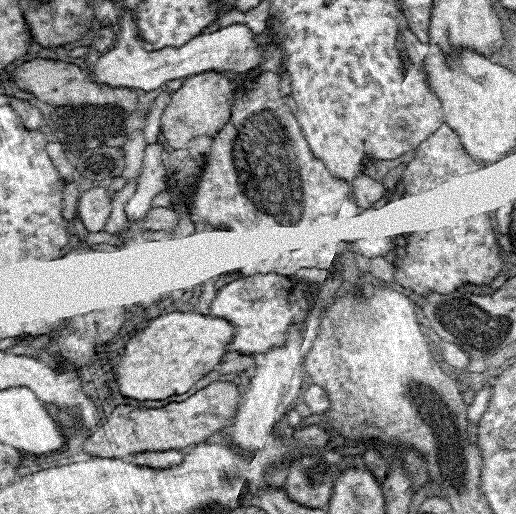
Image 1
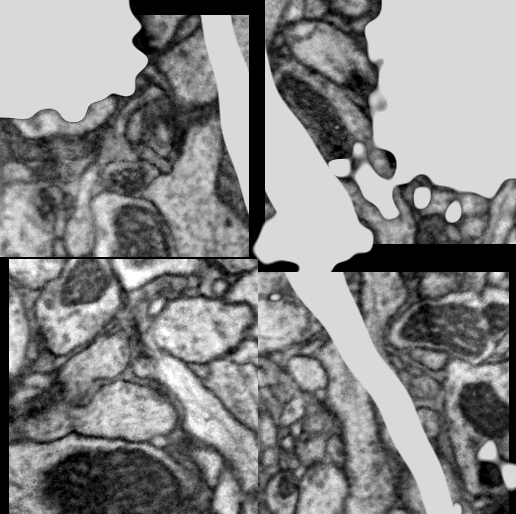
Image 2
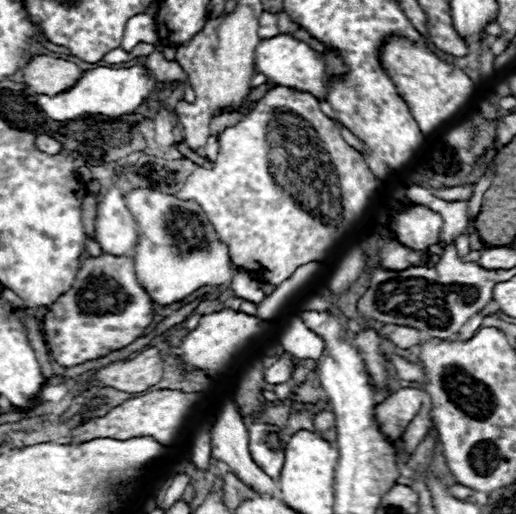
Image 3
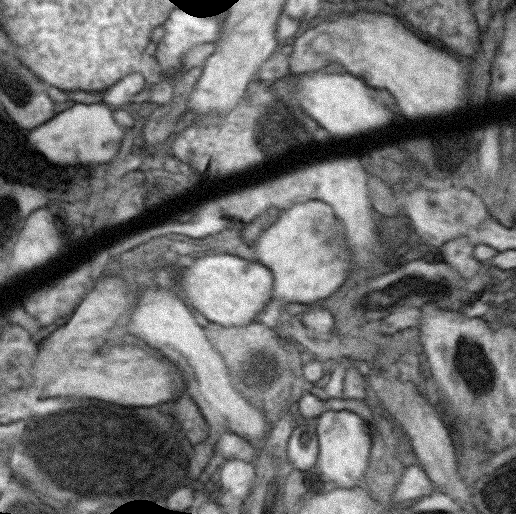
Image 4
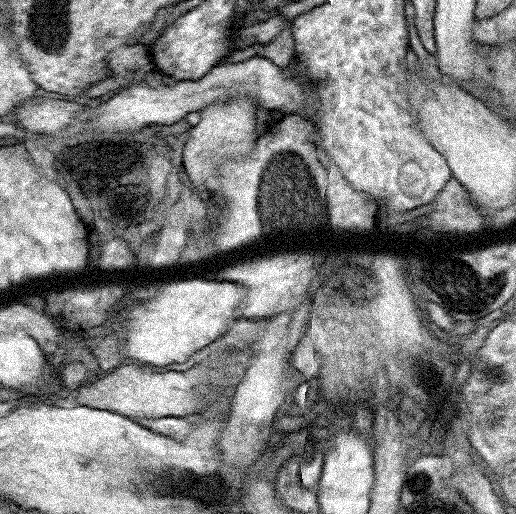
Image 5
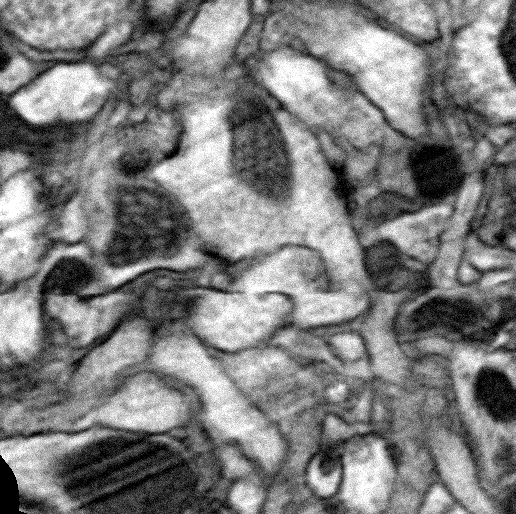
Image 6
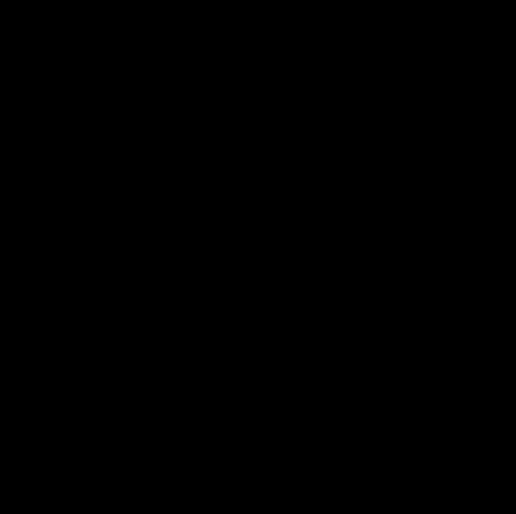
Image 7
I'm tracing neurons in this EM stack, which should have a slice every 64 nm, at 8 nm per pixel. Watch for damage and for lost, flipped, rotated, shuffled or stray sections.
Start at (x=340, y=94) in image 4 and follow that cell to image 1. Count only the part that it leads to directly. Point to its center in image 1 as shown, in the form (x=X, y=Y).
(x=128, y=66)

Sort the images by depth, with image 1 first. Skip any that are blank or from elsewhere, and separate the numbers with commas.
1, 5, 3, 2, 6, 4

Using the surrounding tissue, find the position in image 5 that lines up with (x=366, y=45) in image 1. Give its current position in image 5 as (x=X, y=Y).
(x=382, y=63)

